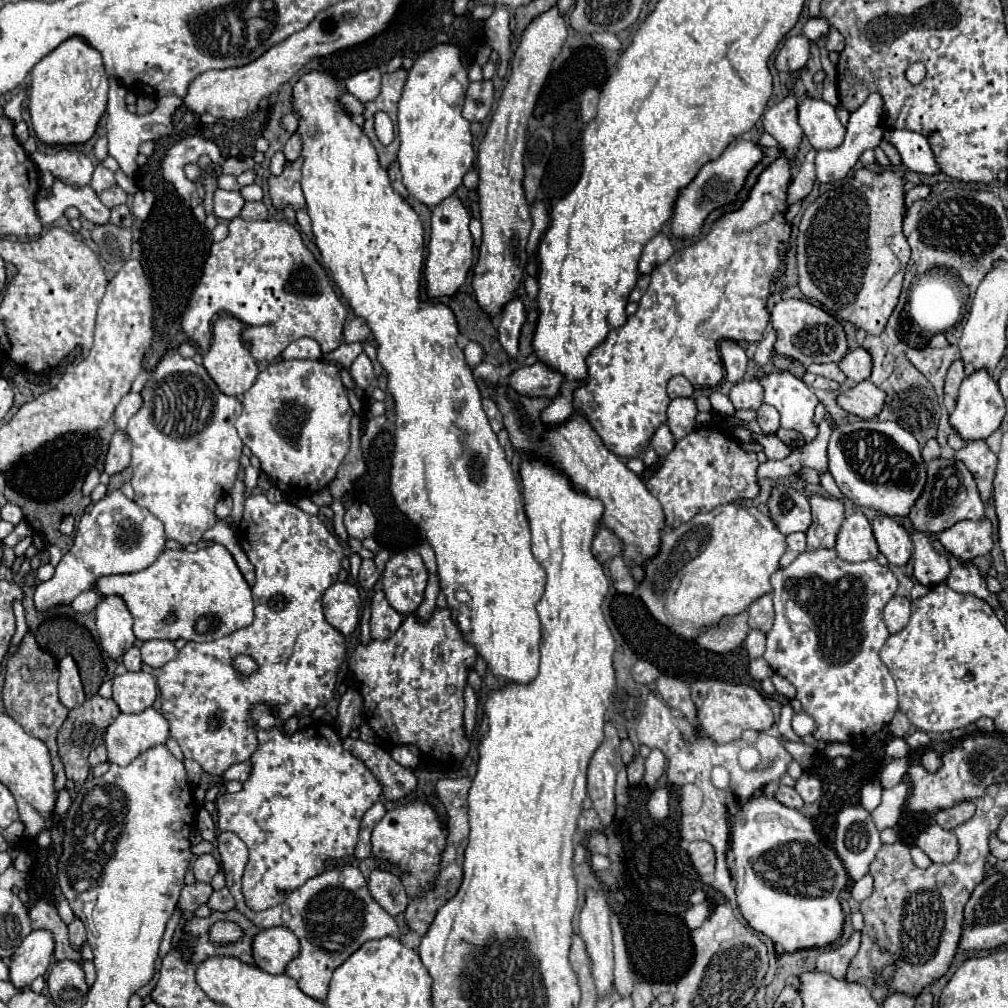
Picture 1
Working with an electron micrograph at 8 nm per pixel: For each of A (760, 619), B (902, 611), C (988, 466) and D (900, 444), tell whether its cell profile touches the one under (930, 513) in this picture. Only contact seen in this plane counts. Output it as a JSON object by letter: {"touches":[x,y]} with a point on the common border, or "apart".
{"A":"apart","B":"apart","C":{"touches":[971,474]},"D":{"touches":[920,492]}}

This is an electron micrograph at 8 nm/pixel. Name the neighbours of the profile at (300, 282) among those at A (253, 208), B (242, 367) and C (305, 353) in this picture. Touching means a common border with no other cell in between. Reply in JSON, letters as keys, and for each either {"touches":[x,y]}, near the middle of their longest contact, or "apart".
{"A":{"touches":[253,219]},"B":{"touches":[241,335]},"C":{"touches":[302,337]}}

